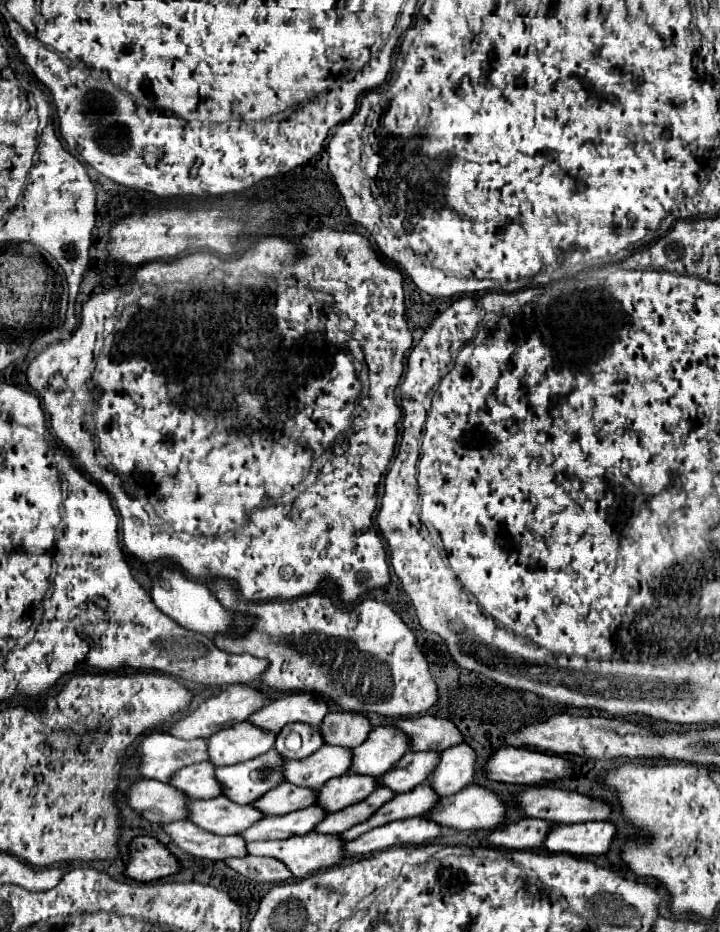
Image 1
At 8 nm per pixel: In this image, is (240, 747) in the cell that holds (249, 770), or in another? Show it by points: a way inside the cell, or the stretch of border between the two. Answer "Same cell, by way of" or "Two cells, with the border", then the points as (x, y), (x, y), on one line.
Two cells, with the border (215, 768), (237, 765), (244, 761), (255, 759), (260, 755), (264, 755), (264, 753), (268, 753), (273, 748)

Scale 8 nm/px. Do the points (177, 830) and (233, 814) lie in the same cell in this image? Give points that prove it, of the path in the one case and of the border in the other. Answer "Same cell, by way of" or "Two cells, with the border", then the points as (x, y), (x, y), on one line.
Two cells, with the border (187, 819), (194, 825), (200, 826), (204, 831), (209, 831), (216, 835), (238, 834)

